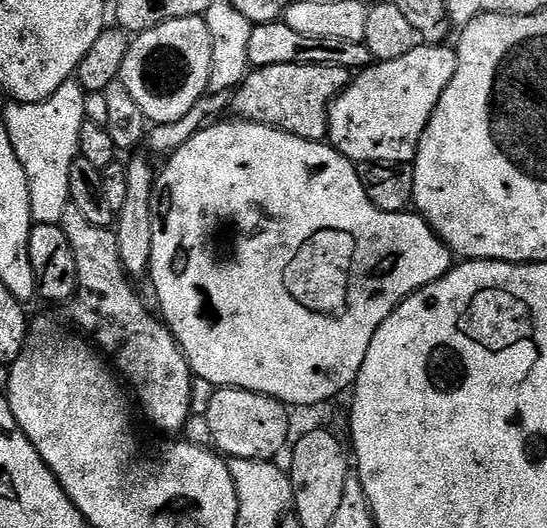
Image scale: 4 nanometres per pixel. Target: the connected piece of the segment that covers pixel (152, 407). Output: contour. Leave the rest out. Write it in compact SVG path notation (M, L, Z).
M74 206L65 210L62 225L69 234L79 275L79 290L69 304L72 318L92 332L99 339L98 347L115 359L124 378L135 387L144 414L163 432L181 431L191 416L193 373L186 354L166 323L154 311L151 313L131 289L132 281L123 269L114 231L93 226Z

